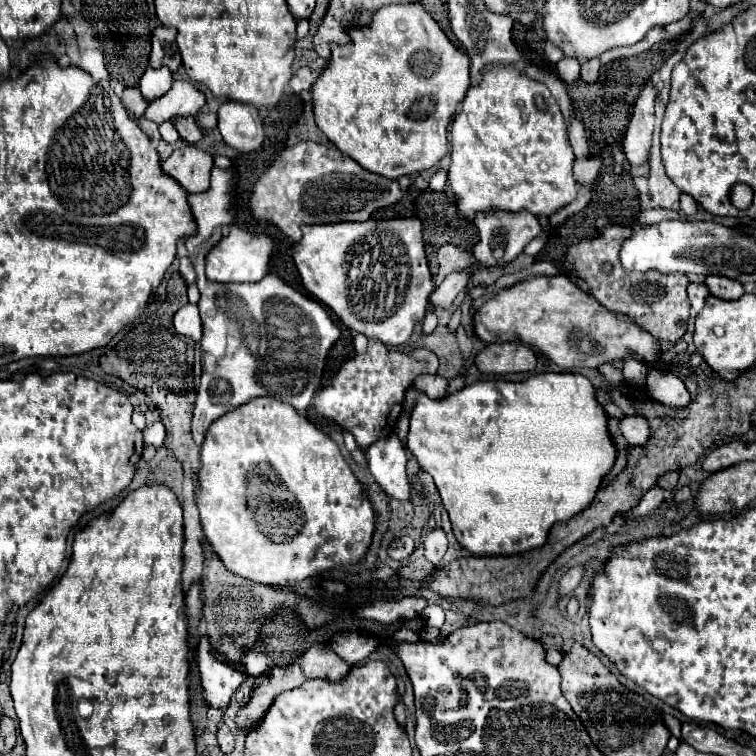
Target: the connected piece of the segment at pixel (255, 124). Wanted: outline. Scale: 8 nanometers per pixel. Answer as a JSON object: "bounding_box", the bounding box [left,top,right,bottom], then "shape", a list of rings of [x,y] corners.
{"bounding_box":[217,101,263,153],"shape":[[[227,101],[219,107],[217,121],[225,143],[241,153],[255,151],[263,143],[263,123],[251,105]]]}

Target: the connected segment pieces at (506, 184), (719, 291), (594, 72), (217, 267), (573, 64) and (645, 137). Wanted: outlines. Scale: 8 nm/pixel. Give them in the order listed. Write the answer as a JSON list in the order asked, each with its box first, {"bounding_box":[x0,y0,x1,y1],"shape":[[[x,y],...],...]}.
[{"bounding_box":[447,65,579,217],"shape":[[[497,65],[497,69],[491,69],[483,75],[481,83],[469,87],[461,105],[461,113],[451,123],[449,143],[451,167],[447,183],[455,193],[457,209],[463,217],[495,211],[529,211],[537,217],[549,217],[577,197],[579,185],[573,177],[575,155],[569,145],[565,117],[545,85],[529,79],[525,73],[513,67]]]},{"bounding_box":[705,275,745,299],"shape":[[[721,275],[705,277],[705,285],[711,291],[711,295],[715,295],[719,299],[739,299],[745,293],[743,285],[739,281],[733,281],[733,279],[721,277]]]},{"bounding_box":[581,59,599,83],"shape":[[[591,59],[581,67],[581,79],[585,83],[593,83],[599,79],[599,59]]]},{"bounding_box":[207,227,273,283],"shape":[[[231,227],[229,235],[209,251],[207,277],[217,283],[253,283],[261,281],[269,273],[269,261],[273,257],[273,239],[267,233],[249,233],[241,227]]]},{"bounding_box":[557,57,581,87],"shape":[[[563,57],[563,59],[557,63],[557,73],[559,73],[561,81],[563,81],[567,87],[571,87],[571,85],[577,83],[577,79],[579,79],[579,67],[581,67],[579,61],[573,59],[573,57]]]},{"bounding_box":[623,79,657,165],"shape":[[[651,79],[643,85],[639,97],[633,103],[633,111],[629,117],[629,125],[623,137],[623,151],[629,163],[643,165],[649,155],[651,147],[651,133],[653,133],[653,103],[655,103],[657,91],[651,83]]]}]

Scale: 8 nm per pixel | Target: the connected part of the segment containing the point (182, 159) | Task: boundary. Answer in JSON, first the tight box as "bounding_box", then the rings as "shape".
{"bounding_box":[163,145,213,193],"shape":[[[185,145],[175,149],[167,161],[163,161],[163,169],[179,181],[187,193],[203,193],[209,189],[209,171],[213,167],[213,159],[207,151]]]}

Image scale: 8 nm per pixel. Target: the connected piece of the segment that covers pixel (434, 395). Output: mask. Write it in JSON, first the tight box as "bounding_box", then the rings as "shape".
{"bounding_box":[413,373,449,399],"shape":[[[435,373],[435,375],[421,375],[417,377],[417,381],[413,383],[417,389],[421,389],[423,393],[427,393],[431,399],[441,399],[443,395],[447,395],[447,387],[449,387],[449,381]]]}

